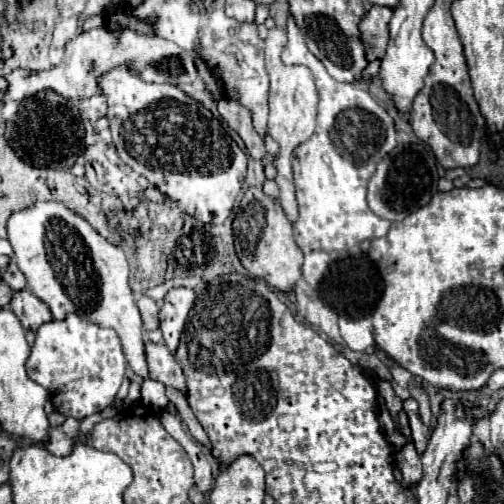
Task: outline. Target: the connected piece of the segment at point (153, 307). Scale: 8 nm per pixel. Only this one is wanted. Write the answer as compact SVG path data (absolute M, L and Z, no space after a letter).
M140 297L138 299L138 309L140 309L140 315L142 315L142 321L144 321L144 329L146 331L152 331L152 329L158 329L158 303L152 301L150 297Z

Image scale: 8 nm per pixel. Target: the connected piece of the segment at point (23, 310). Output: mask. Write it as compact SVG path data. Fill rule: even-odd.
M28 289L16 291L16 293L12 295L10 307L12 307L12 311L16 313L16 317L22 321L24 329L36 331L40 325L52 321L50 309L48 309L32 291L28 291Z

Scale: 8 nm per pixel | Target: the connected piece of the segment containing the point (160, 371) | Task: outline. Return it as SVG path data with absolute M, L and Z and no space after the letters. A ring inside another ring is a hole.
M146 341L146 349L148 349L148 367L152 369L152 377L156 377L156 381L162 381L166 387L174 387L186 395L188 389L186 389L182 369L172 357L172 353L168 353L166 345L162 343L156 345Z

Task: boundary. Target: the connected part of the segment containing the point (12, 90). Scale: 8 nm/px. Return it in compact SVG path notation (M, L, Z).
M98 27L98 29L86 31L70 41L66 45L60 65L46 69L46 71L16 69L16 71L8 73L6 79L8 79L10 87L2 101L4 103L6 101L22 101L24 97L30 97L32 93L38 93L44 89L52 89L68 99L88 99L88 97L100 93L100 89L96 85L96 77L116 65L122 65L122 63L130 63L140 73L140 77L144 77L146 81L154 81L154 83L184 85L184 83L194 83L198 79L198 71L194 67L192 55L188 55L176 43L166 41L158 35L150 37L150 35L142 35L142 33L128 31L128 29L120 31L120 33L108 33L106 27Z

